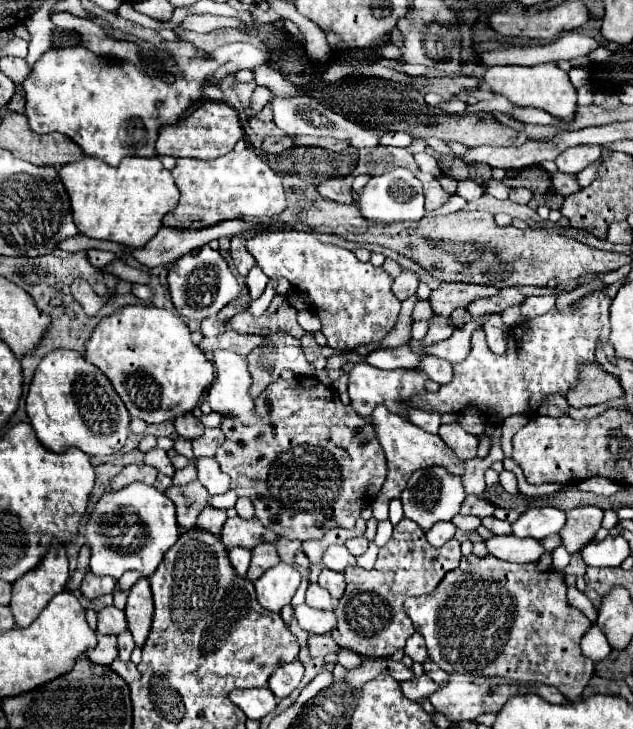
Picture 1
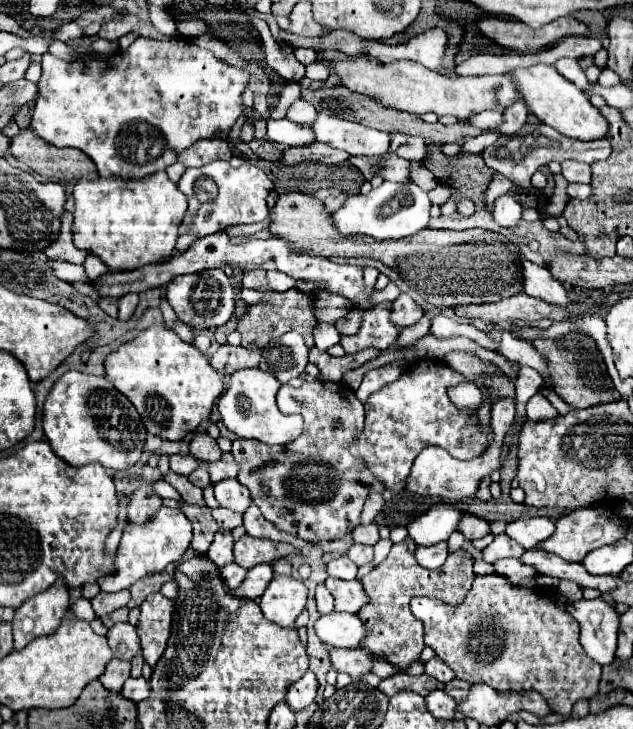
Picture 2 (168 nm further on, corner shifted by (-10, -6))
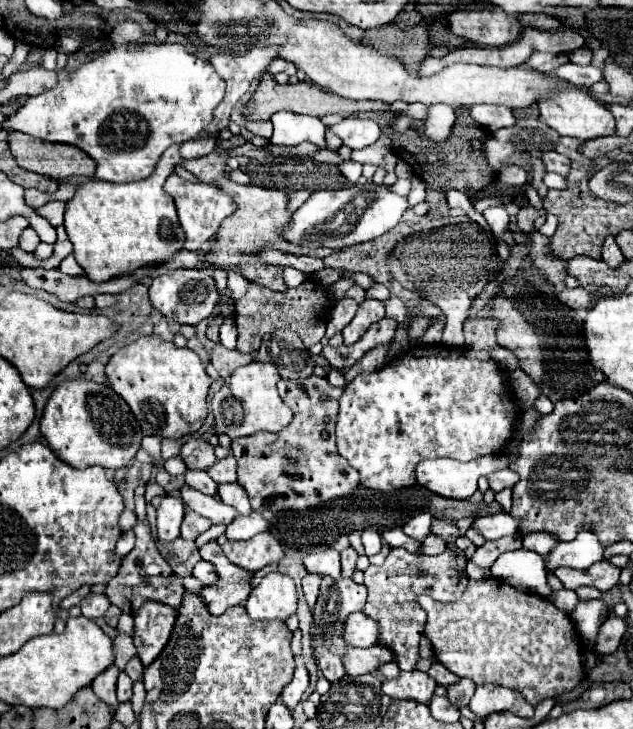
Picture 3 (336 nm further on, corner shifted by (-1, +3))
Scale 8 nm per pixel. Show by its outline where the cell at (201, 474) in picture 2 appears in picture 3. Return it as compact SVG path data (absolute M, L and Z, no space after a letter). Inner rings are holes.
M187 470L185 482L187 482L187 486L191 486L193 490L199 490L203 494L209 494L209 496L215 496L217 494L217 484L207 476L207 472Z

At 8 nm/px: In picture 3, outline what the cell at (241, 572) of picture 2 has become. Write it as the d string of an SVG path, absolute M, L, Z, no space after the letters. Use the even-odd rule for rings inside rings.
M199 560L193 568L193 576L197 580L201 580L205 586L211 586L217 582L217 572L213 572L213 564L205 562L205 560Z

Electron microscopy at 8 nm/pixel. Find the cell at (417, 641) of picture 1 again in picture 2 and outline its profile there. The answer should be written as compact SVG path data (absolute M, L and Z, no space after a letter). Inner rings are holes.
M432 657L430 661L426 661L424 667L426 667L424 671L426 671L428 675L432 675L434 679L438 679L438 681L442 681L442 683L454 679L454 671L452 671L448 665L444 665L442 659L438 659L438 657Z

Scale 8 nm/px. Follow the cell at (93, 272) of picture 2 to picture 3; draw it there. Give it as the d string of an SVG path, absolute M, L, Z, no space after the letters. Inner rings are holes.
M69 254L61 264L59 264L59 270L67 276L83 276L83 268L75 262L75 258Z

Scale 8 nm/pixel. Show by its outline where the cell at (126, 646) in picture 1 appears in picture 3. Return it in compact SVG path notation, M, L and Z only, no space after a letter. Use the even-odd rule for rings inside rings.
M139 658L129 660L129 664L127 664L125 672L131 676L131 680L133 680L133 682L141 680L141 678L143 678L143 664L141 664L141 660L139 660Z

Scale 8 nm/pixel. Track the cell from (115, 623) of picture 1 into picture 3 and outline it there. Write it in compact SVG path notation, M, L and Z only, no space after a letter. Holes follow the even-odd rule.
M119 632L117 638L113 640L113 652L115 652L115 666L119 668L119 672L123 672L125 666L127 666L127 662L137 656L131 636L127 636L123 632Z

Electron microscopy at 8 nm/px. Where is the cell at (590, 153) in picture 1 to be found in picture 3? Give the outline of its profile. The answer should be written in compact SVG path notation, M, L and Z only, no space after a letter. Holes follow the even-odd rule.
M549 150L549 152L543 152L541 160L543 160L545 170L549 170L549 172L557 172L561 176L567 176L569 174L571 160L567 156L563 156L563 154L555 152L555 150Z

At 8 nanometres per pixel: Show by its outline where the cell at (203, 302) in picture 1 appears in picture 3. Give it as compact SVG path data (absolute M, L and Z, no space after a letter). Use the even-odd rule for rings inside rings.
M165 270L153 278L153 284L149 286L149 300L167 320L195 326L211 316L213 308L219 304L219 292L209 270Z

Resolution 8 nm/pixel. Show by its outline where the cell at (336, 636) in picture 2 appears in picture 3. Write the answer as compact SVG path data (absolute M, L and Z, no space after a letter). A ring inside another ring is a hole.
M355 612L345 622L345 640L351 646L369 648L379 642L379 626L375 620L367 618L363 612Z

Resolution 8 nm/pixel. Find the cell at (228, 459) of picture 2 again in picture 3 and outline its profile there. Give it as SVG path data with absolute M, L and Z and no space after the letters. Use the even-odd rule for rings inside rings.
M229 454L227 458L219 460L213 468L209 468L207 474L209 474L217 484L237 482L237 462L235 462L235 458Z

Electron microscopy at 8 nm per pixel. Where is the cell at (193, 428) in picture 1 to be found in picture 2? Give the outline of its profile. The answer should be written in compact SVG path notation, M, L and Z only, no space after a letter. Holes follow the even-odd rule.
M196 433L194 435L194 439L190 441L190 453L198 461L216 461L222 455L216 439L212 439L208 433Z

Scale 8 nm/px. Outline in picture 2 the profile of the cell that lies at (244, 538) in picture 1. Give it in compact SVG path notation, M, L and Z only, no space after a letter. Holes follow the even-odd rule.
M242 535L234 543L234 561L246 569L252 569L254 565L260 563L272 563L280 557L288 557L292 553L298 553L292 545L288 543L278 543L272 539L260 539L252 535Z

